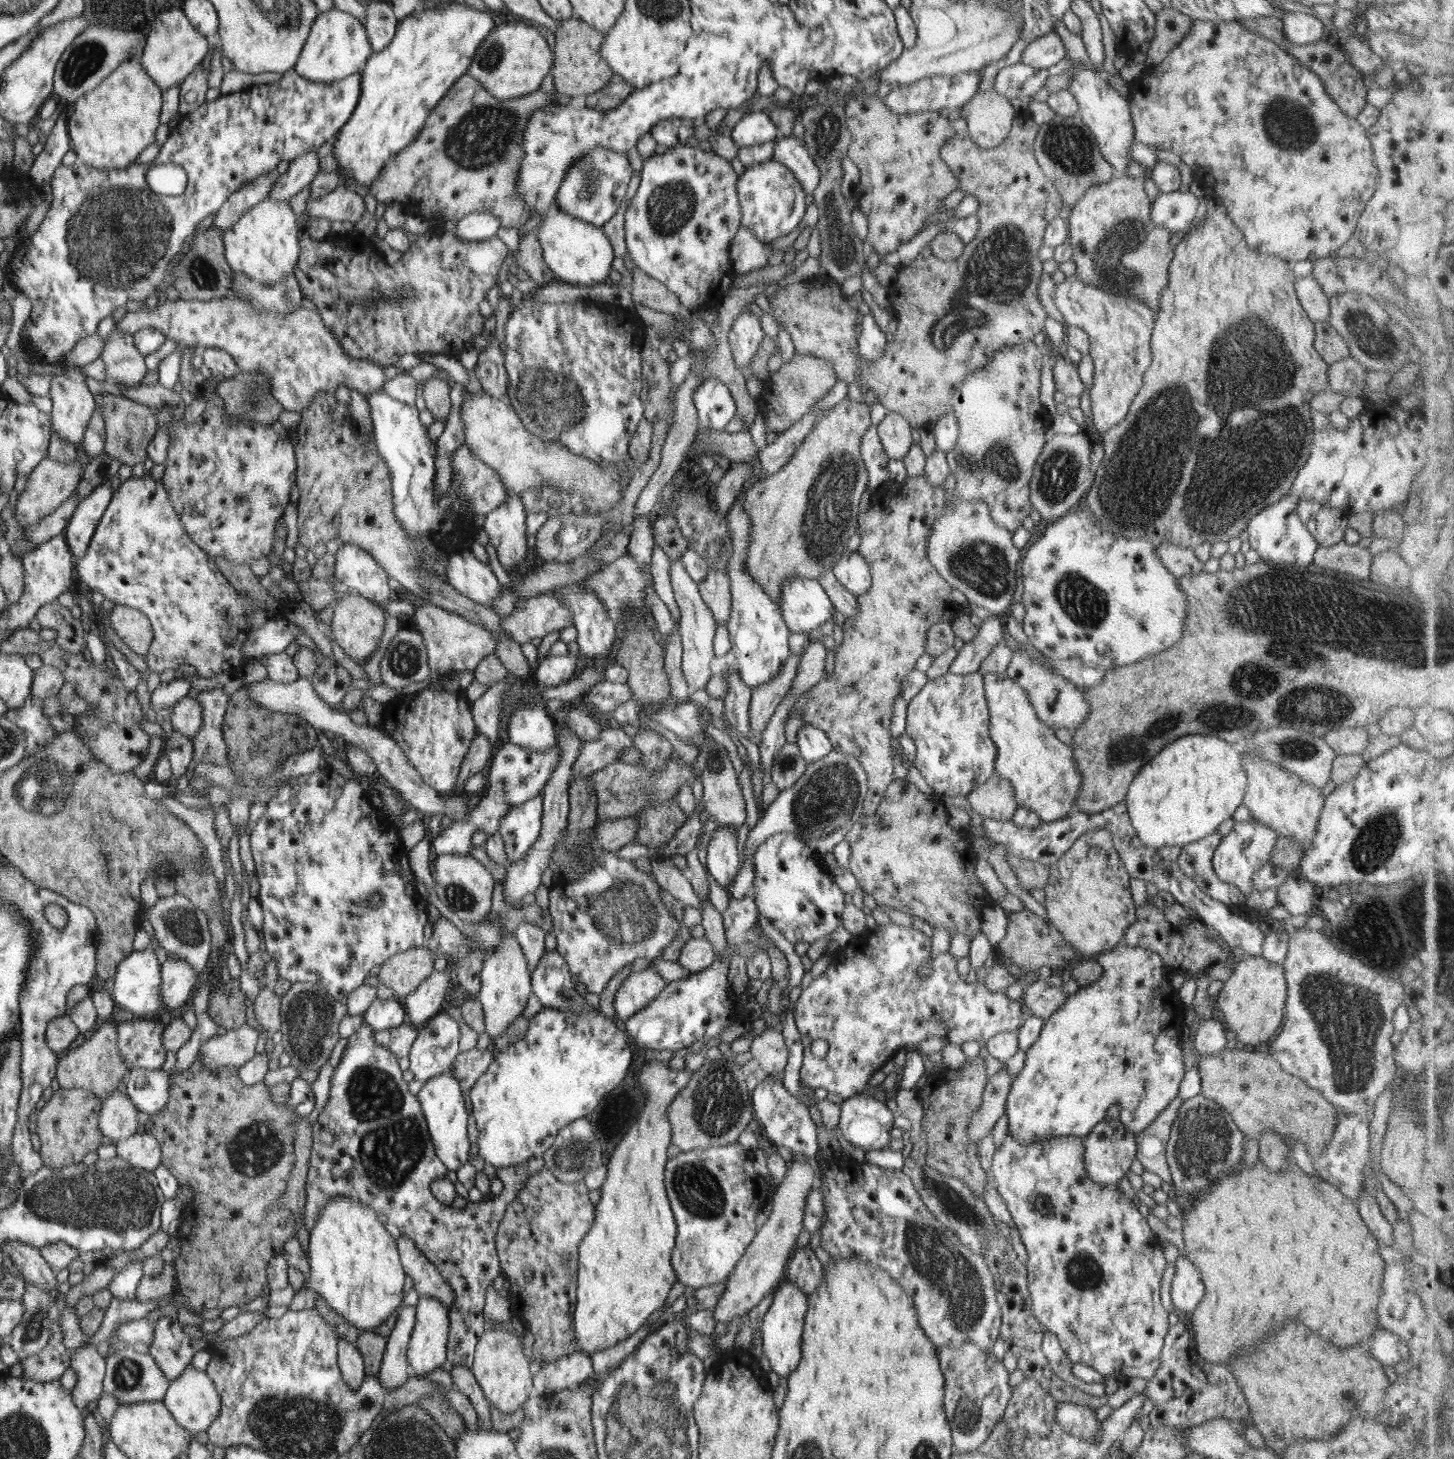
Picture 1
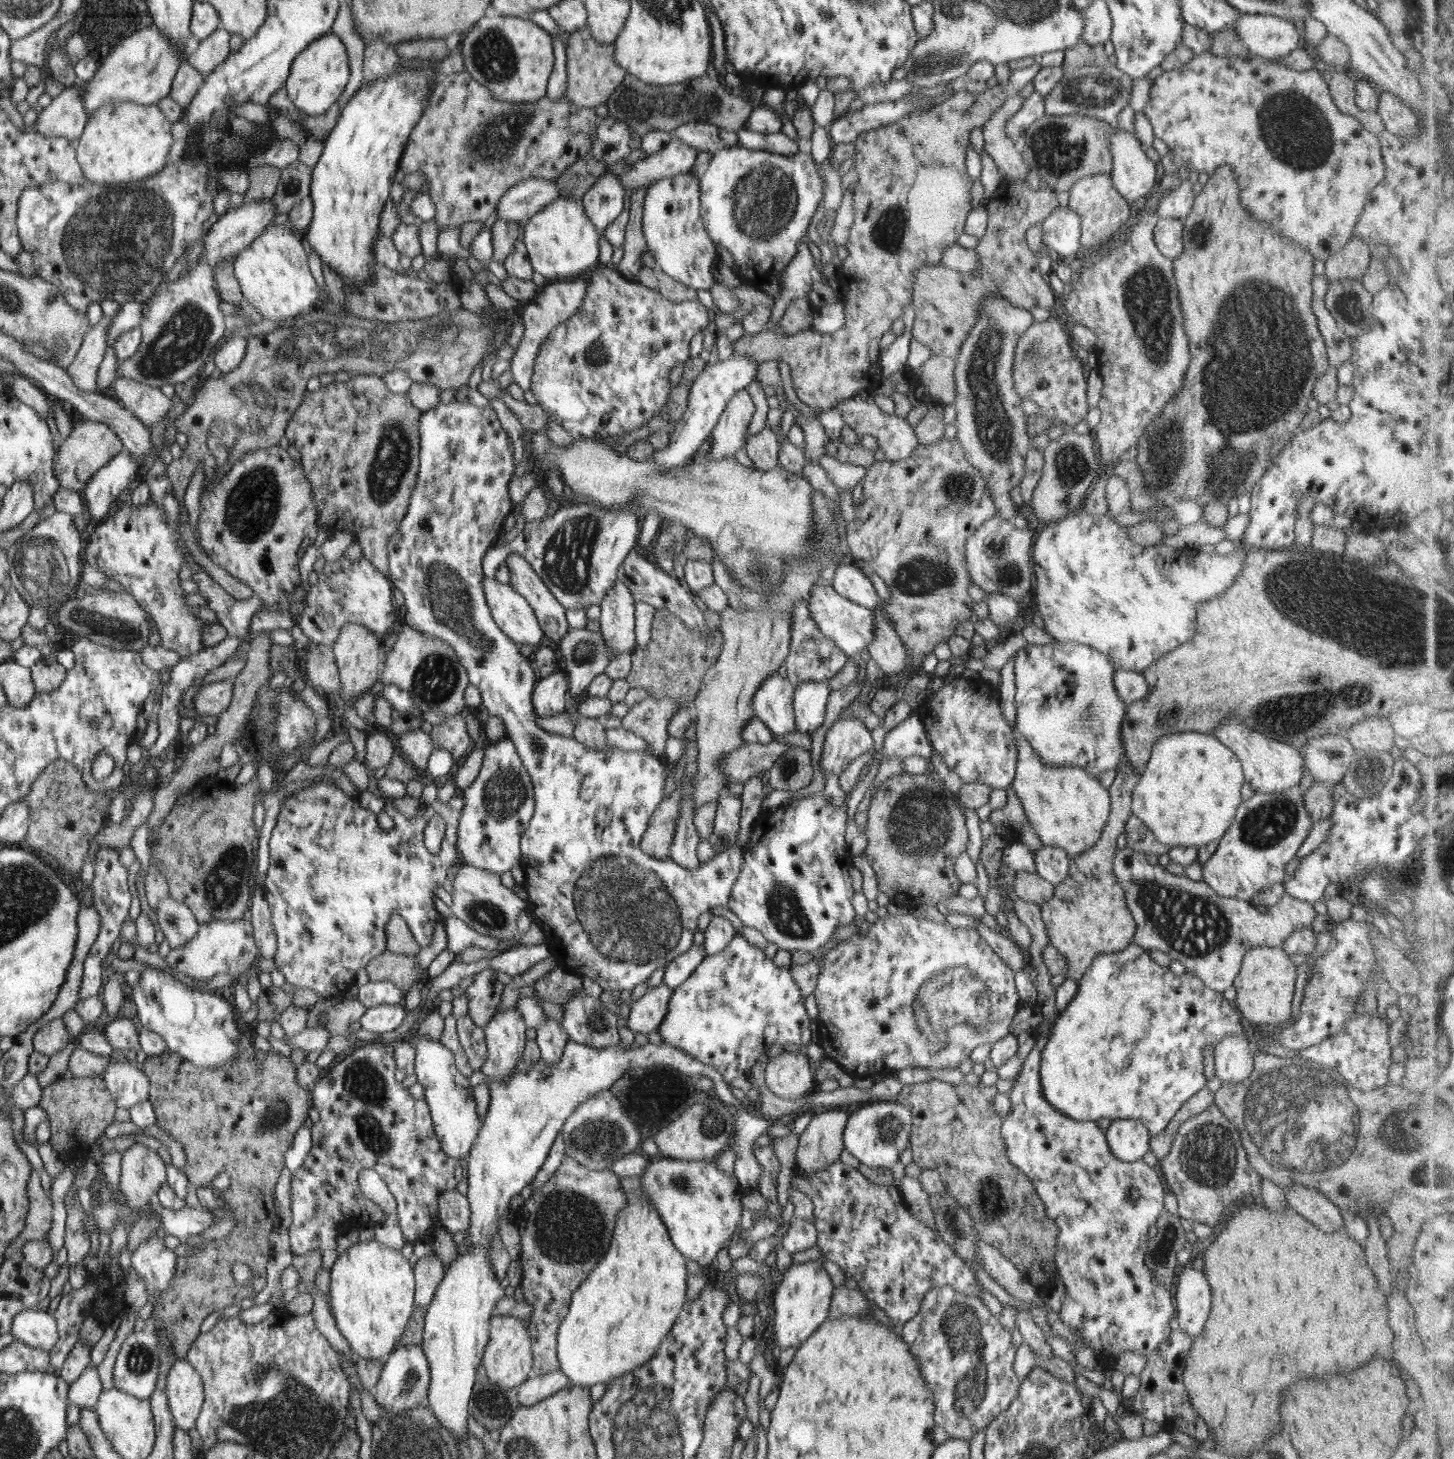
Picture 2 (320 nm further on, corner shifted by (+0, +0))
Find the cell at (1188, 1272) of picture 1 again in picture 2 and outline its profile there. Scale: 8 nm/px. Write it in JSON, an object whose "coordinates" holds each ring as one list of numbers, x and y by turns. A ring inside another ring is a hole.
{"coordinates":[[1191,1264,1185,1267,1176,1284,1176,1321,1192,1339,1204,1330,1212,1310,1212,1290,1206,1275]]}

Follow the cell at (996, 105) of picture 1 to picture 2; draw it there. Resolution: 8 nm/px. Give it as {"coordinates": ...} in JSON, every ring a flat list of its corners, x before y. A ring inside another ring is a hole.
{"coordinates":[[1022,95,1008,98,982,127,985,154,993,159,1002,175,1012,181,1025,181,1029,171,1020,152,1020,144,1014,144,1006,135,1006,123,1012,120,1024,102]]}

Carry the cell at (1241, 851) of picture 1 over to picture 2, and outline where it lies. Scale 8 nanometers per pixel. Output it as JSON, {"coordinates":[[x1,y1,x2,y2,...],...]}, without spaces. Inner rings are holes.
{"coordinates":[[1299,785,1283,791,1255,791,1238,806,1234,822,1219,840,1219,845,1212,857,1202,866,1203,879,1220,896,1250,901,1252,897,1263,890,1269,890,1273,885,1284,883,1285,868,1295,858,1297,850,1302,846,1313,827,1313,820,1306,808]]}

